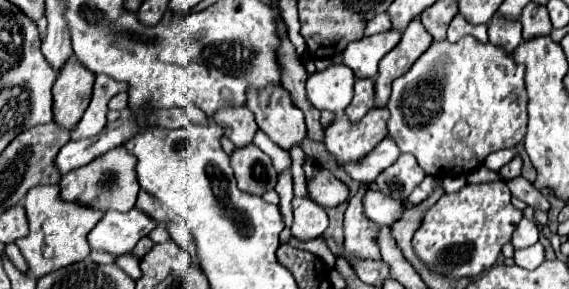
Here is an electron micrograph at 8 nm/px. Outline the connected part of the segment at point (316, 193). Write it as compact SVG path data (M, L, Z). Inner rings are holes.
M303 164L303 170L307 174L307 190L311 200L321 204L323 208L339 206L347 200L349 188L331 172L323 172L321 168L317 168L317 164Z

